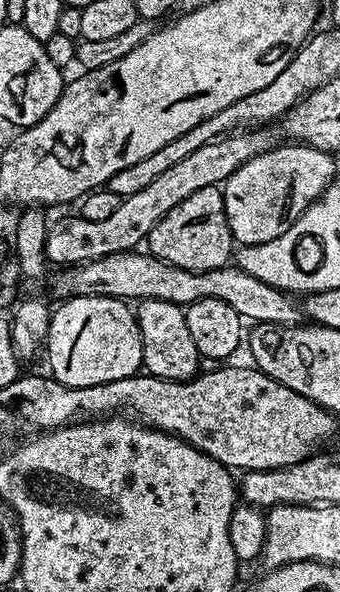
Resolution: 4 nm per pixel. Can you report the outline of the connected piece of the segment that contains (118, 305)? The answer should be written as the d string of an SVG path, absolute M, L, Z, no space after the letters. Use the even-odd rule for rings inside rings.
M70 296L61 306L52 310L49 318L49 334L45 337L44 352L49 352L48 372L67 387L95 387L99 383L111 383L115 379L136 377L142 372L143 343L139 335L136 312L128 300L119 297Z

